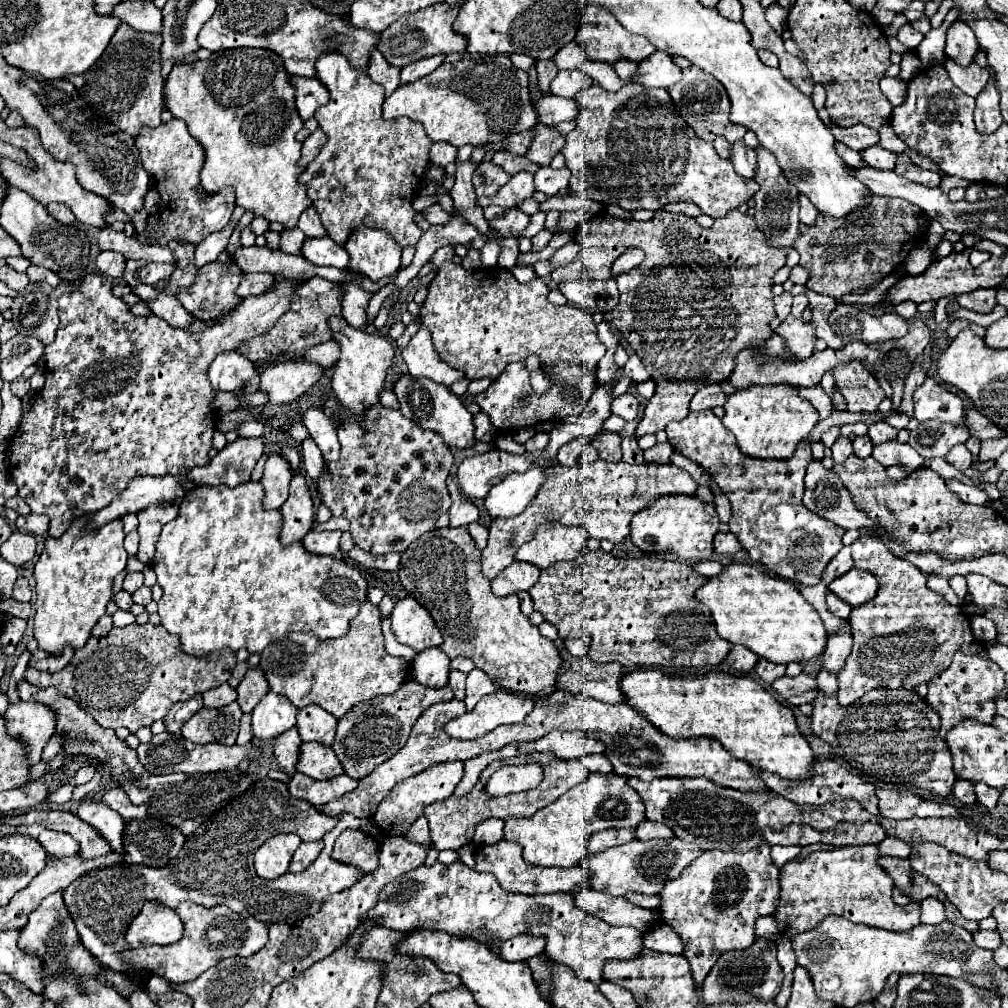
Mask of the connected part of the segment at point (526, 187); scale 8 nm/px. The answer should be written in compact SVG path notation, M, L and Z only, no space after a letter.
M516 173L508 185L504 185L494 197L482 197L478 199L478 205L480 207L486 207L486 205L500 205L500 207L518 207L524 199L532 197L534 195L534 183L532 183L532 173Z

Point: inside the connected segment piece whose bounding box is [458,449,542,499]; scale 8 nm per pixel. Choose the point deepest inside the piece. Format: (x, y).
(477, 474)

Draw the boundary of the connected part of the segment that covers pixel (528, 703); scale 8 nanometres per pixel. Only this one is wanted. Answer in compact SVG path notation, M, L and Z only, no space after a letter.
M504 689L486 695L472 711L448 721L444 731L454 739L476 739L498 725L512 725L524 721L534 709L534 699Z

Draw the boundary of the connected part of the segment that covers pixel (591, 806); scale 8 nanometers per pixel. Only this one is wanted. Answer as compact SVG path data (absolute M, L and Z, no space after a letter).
M588 773L588 777L572 791L566 791L552 805L536 811L532 817L508 819L504 827L504 839L522 847L522 857L528 865L572 867L584 857L592 833L602 829L636 827L644 819L644 803L628 785L628 777L618 777L614 773Z

